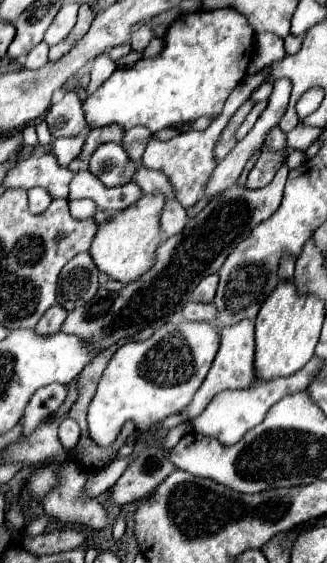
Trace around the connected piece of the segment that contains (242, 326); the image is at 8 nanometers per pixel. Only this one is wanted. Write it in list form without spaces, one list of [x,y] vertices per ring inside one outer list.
[[[246,320],[246,322],[238,322],[234,326],[224,326],[220,330],[220,338],[222,338],[220,350],[212,362],[212,368],[210,368],[204,384],[190,400],[190,406],[186,406],[186,410],[184,410],[186,422],[192,422],[198,414],[202,414],[202,410],[206,408],[206,402],[210,402],[210,398],[214,398],[214,394],[218,394],[222,390],[250,388],[254,384],[254,378],[256,378],[254,376],[254,322]]]

